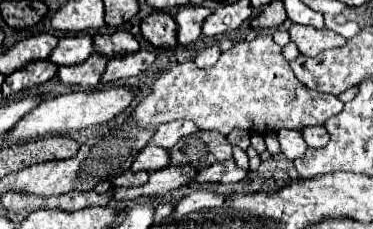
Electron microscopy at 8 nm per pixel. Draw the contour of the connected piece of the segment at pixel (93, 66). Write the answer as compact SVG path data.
M92 53L82 65L72 65L72 67L58 67L58 77L60 83L64 85L78 85L84 89L94 89L100 83L102 71L106 67L108 59Z

